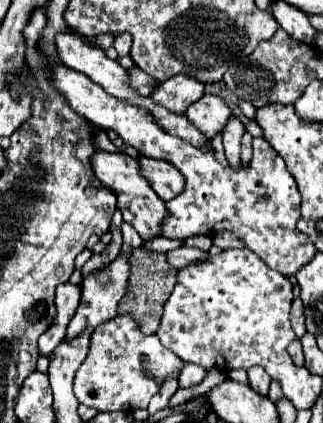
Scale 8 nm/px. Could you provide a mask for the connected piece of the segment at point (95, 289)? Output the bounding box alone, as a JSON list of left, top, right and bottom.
[66,252,130,340]

